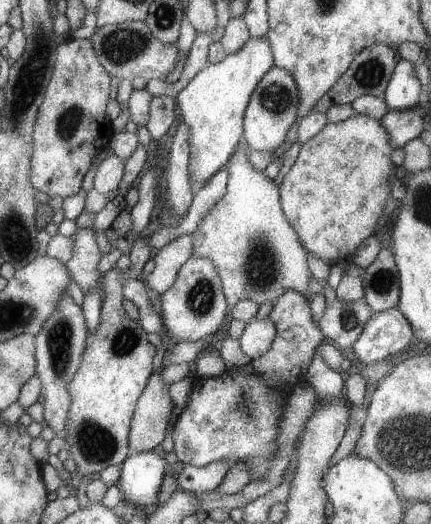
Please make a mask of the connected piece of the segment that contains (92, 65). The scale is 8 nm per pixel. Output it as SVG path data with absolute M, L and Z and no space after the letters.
M68 39L55 48L53 71L48 81L45 95L33 124L31 155L30 155L30 184L36 192L46 193L49 197L66 198L78 192L82 177L86 174L92 158L108 147L113 130L111 121L104 113L109 101L109 75L97 61L94 49L88 39Z

